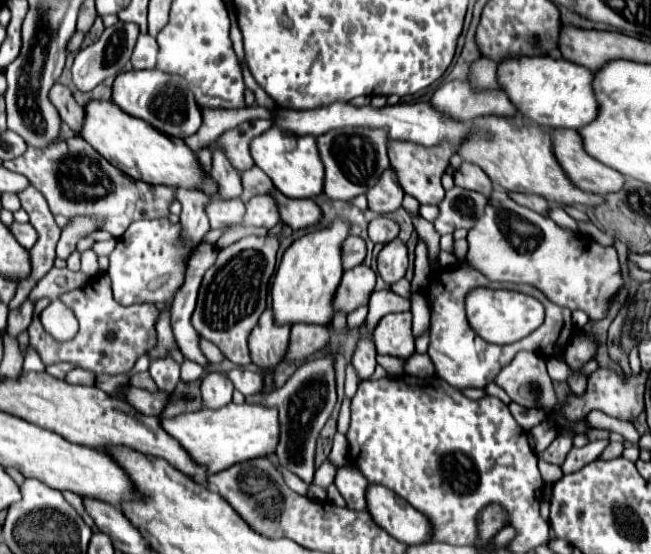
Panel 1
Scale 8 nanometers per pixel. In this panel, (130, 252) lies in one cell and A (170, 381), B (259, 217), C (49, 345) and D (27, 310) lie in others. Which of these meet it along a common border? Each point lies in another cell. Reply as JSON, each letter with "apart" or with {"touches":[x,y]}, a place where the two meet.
{"A":"apart","B":"apart","C":{"touches":[119,302]},"D":"apart"}

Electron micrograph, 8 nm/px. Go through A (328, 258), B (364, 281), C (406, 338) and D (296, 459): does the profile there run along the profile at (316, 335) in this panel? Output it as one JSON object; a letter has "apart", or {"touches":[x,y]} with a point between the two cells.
{"A":{"touches":[308,324]},"B":"apart","C":"apart","D":{"touches":[305,359]}}

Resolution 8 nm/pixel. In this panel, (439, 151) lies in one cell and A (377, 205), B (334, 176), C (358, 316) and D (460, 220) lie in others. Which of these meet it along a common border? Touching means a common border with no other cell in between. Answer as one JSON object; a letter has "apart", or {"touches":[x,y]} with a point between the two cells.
{"A":{"touches":[398,180]},"B":{"touches":[388,154]},"C":"apart","D":{"touches":[443,198]}}

